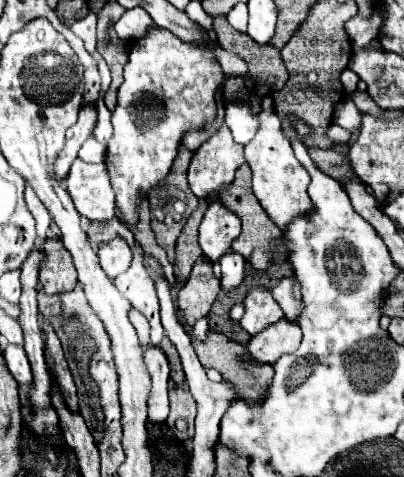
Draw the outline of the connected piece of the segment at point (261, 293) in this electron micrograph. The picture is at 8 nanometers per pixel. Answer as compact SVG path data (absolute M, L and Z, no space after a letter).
M252 287L244 297L246 315L240 319L240 325L250 333L256 335L270 323L284 317L280 305L274 301L270 289L266 287Z

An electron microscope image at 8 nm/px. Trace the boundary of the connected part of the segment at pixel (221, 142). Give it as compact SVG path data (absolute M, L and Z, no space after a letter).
M226 125L198 147L188 167L188 183L196 197L210 199L220 185L234 181L236 169L244 163L244 147L232 141Z

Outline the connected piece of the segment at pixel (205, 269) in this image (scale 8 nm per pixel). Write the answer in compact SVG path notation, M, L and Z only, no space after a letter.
M202 255L194 265L188 283L178 293L182 321L188 327L192 327L198 319L206 317L218 291L220 291L220 281L212 273L210 259Z

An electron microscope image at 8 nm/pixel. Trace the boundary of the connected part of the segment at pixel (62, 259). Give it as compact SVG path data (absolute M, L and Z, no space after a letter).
M46 241L46 263L40 267L40 283L44 283L46 295L68 293L76 287L76 269L72 265L72 257L64 249L60 241Z

